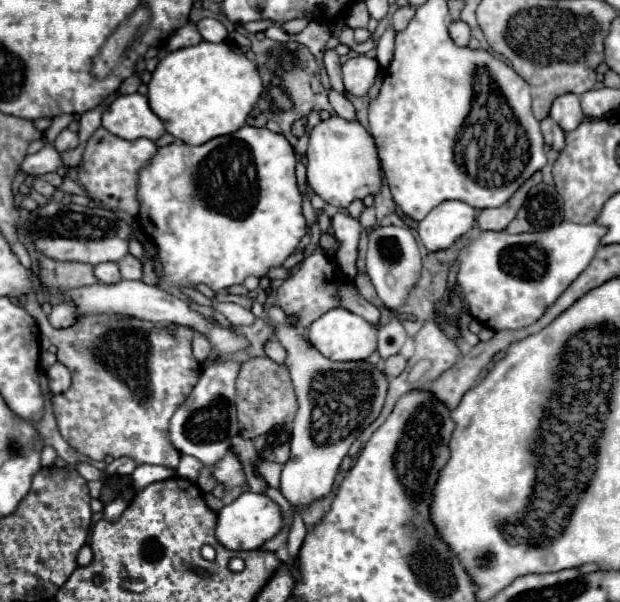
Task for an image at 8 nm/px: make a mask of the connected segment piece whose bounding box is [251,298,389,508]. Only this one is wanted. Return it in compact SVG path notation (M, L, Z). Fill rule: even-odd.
M253 298L251 312L255 314L255 318L261 318L269 326L273 326L273 336L287 350L287 358L285 358L283 364L289 370L289 378L293 382L293 388L295 388L295 394L297 394L297 402L299 402L299 408L297 408L297 414L295 414L295 420L293 420L291 458L283 466L279 490L291 502L291 506L295 506L295 508L309 506L313 500L319 500L319 498L329 494L329 490L333 486L333 480L335 480L335 474L339 470L339 464L345 458L345 454L349 452L349 446L379 416L379 412L383 408L383 400L385 400L385 392L387 392L387 384L389 382L387 382L387 376L375 364L371 364L367 360L365 362L335 362L335 360L327 360L321 352L317 352L305 340L303 332L299 332L291 322L287 322L287 314L279 306L265 306L257 298Z

